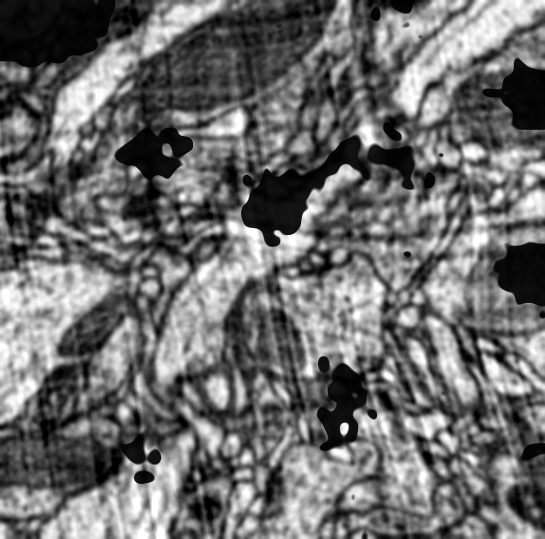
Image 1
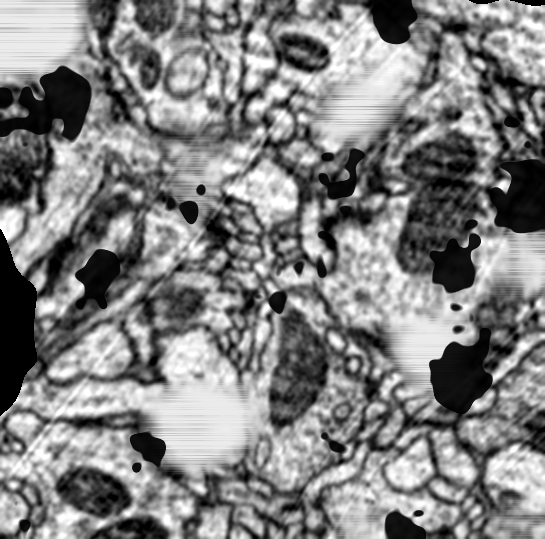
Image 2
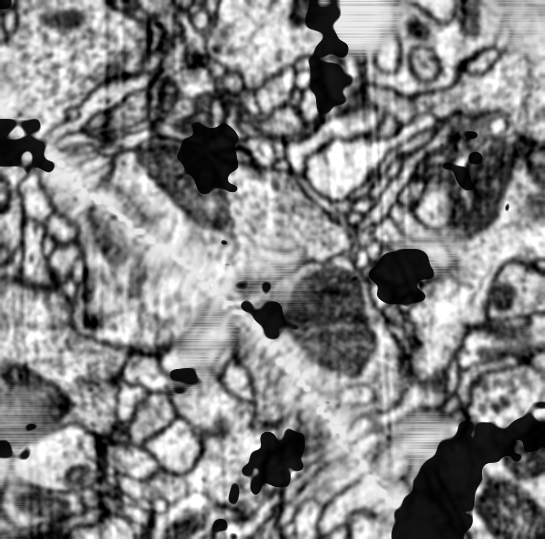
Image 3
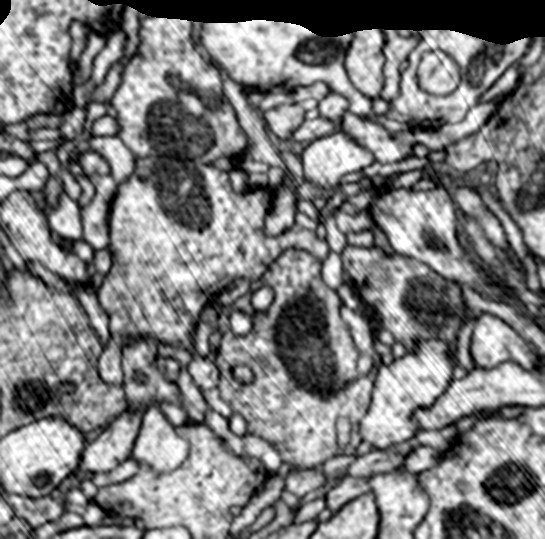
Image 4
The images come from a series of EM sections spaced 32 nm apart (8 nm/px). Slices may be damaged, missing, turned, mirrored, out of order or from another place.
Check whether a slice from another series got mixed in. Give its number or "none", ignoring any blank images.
1

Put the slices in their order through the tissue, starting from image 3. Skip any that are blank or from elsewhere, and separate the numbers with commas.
3, 2, 4

